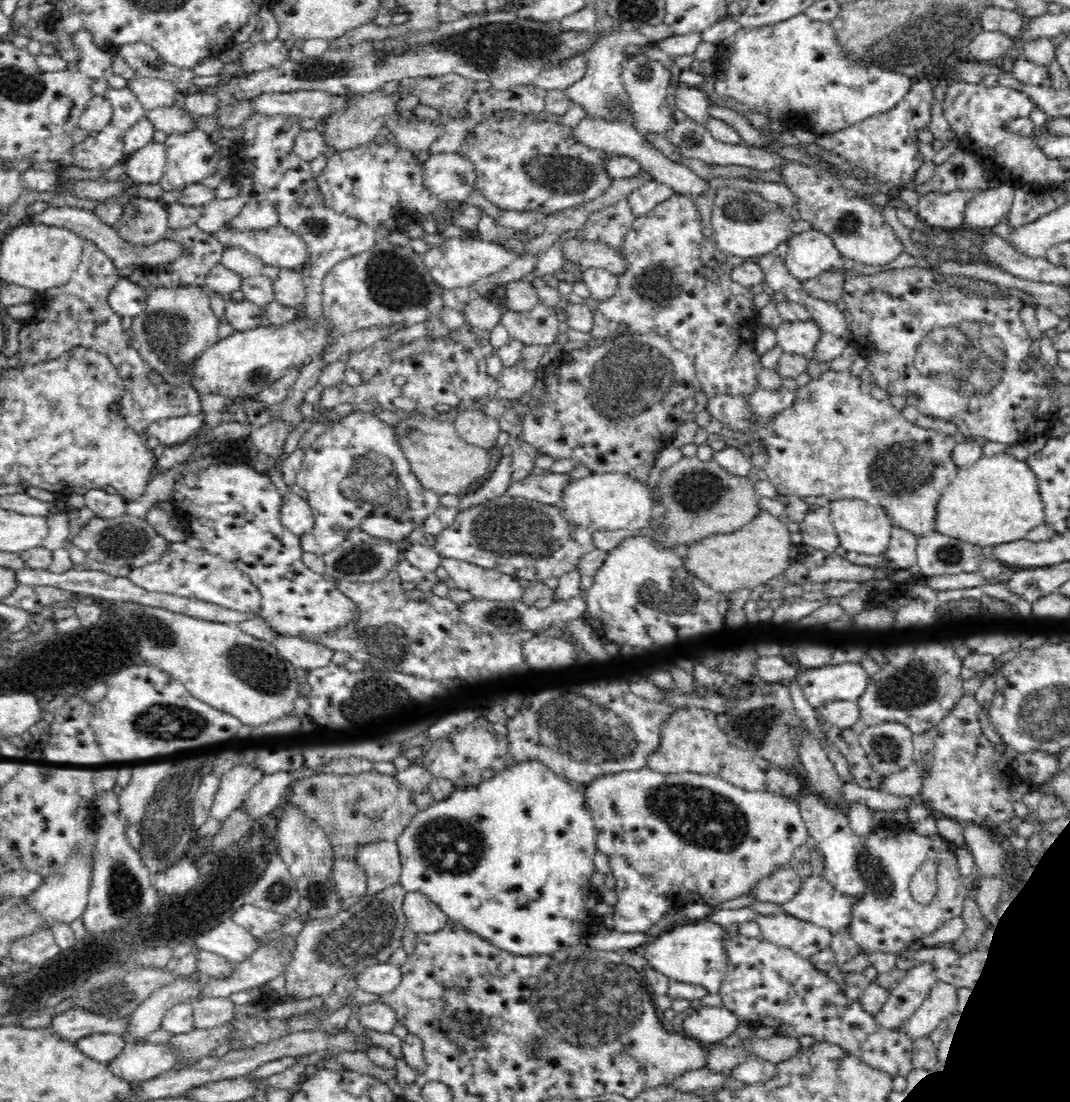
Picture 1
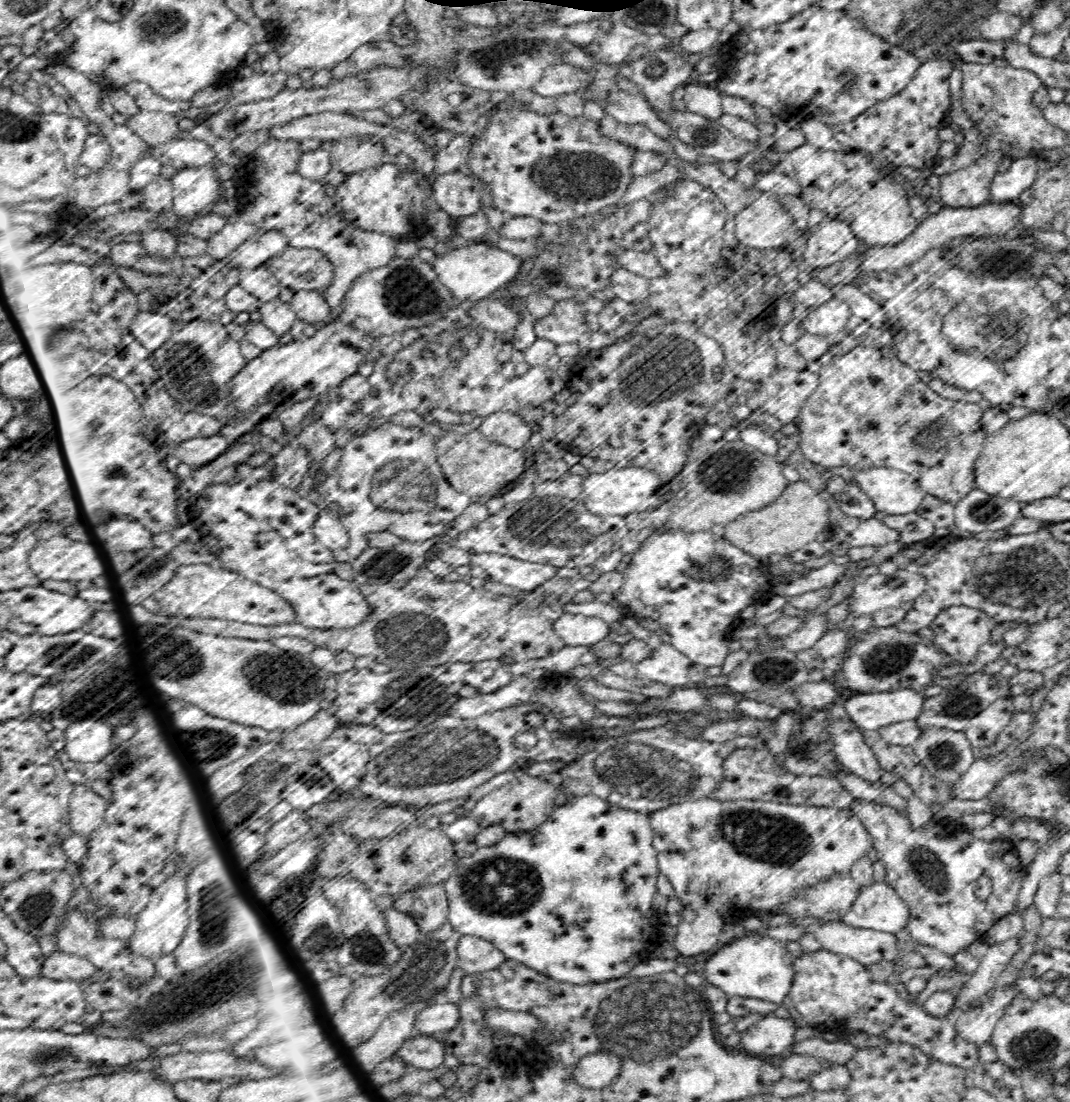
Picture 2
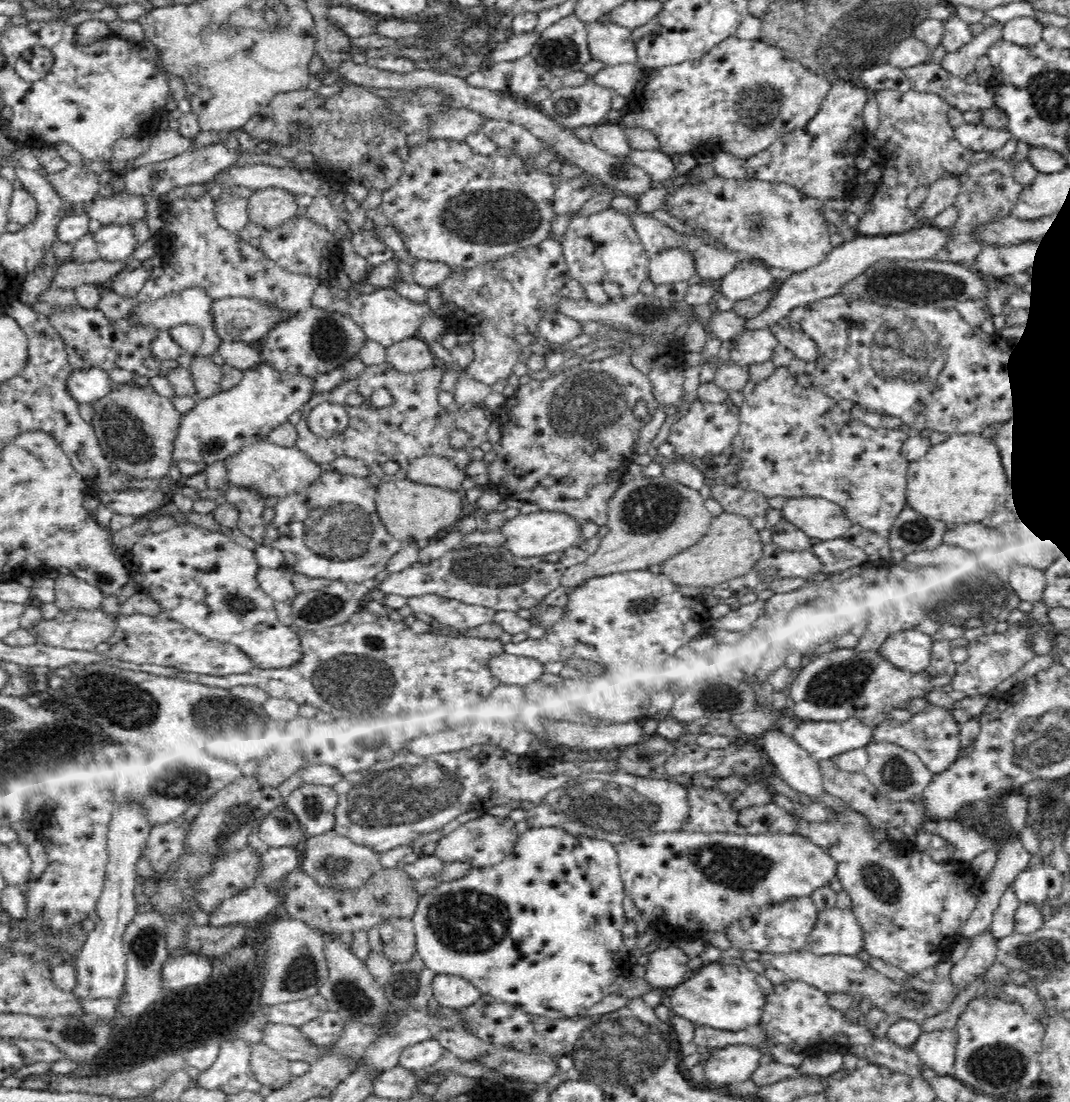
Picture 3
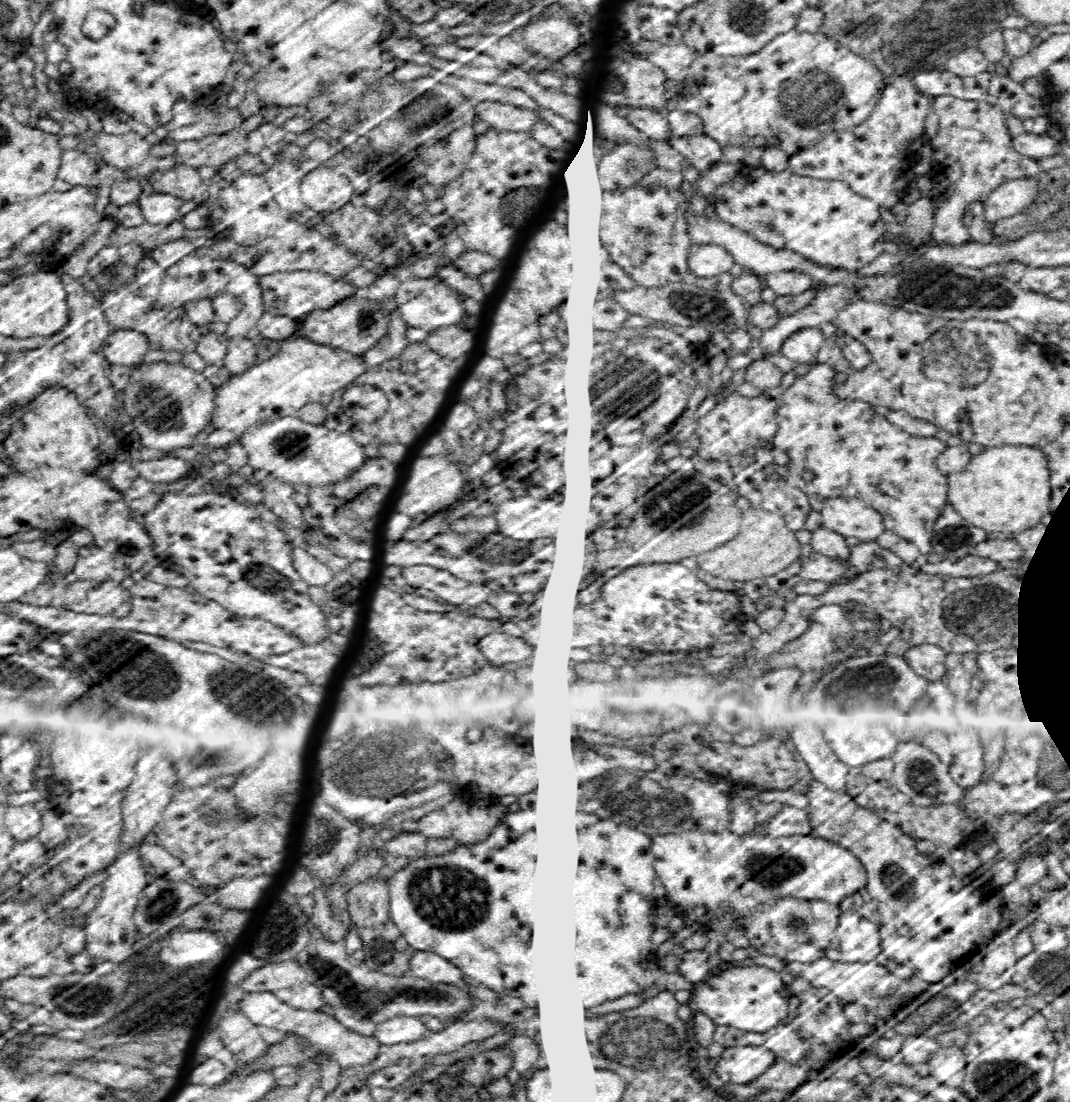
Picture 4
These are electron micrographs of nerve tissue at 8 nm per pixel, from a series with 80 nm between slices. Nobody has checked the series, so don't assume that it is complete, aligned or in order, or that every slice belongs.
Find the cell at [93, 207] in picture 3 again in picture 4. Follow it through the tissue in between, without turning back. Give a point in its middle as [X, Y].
[261, 237]

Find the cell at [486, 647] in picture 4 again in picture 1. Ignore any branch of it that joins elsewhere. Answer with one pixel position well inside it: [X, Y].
[549, 655]

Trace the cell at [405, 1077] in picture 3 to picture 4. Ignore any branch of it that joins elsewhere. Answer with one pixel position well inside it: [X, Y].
[320, 1028]

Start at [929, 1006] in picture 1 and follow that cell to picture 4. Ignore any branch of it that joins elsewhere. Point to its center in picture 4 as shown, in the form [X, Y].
[947, 1066]

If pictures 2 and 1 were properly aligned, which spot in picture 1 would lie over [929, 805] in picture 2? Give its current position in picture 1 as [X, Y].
[869, 794]

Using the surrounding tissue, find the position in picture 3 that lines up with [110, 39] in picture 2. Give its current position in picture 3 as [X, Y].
[33, 96]

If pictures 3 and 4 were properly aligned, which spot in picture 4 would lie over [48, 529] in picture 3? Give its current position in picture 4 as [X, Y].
[69, 491]

